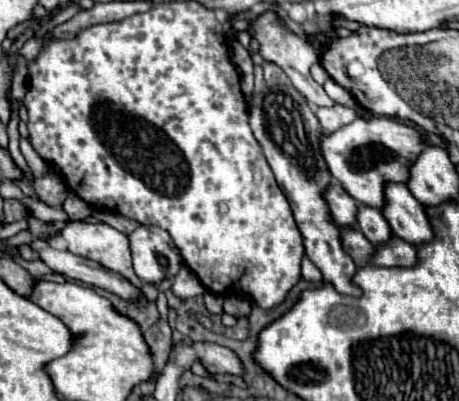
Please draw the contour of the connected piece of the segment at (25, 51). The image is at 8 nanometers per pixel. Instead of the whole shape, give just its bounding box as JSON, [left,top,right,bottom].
[18,37,44,61]

